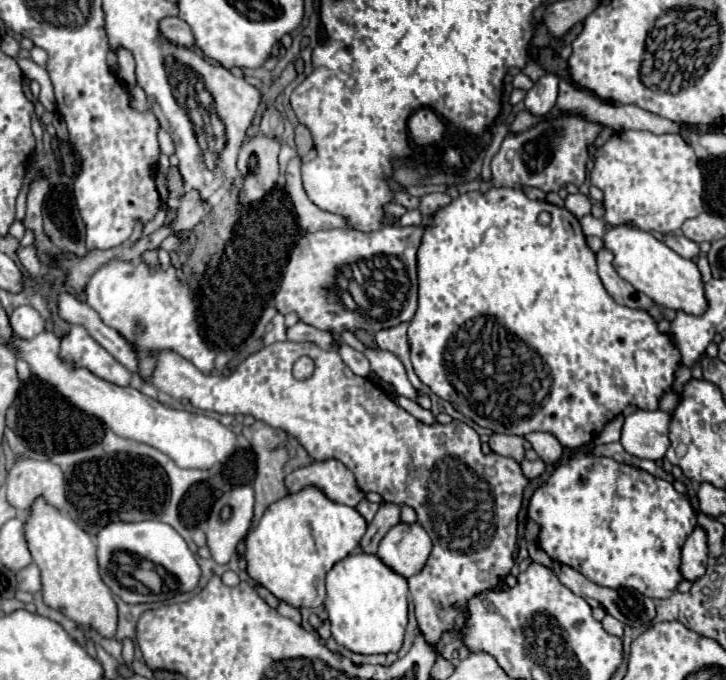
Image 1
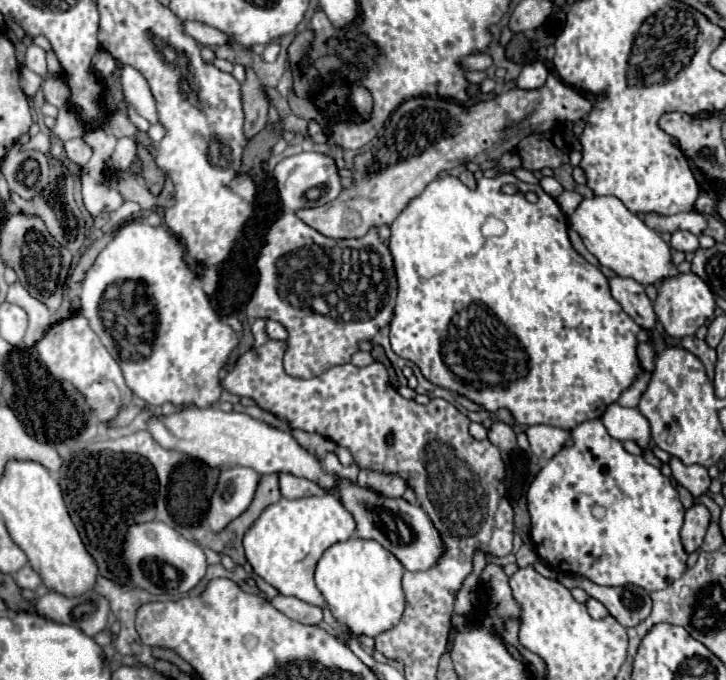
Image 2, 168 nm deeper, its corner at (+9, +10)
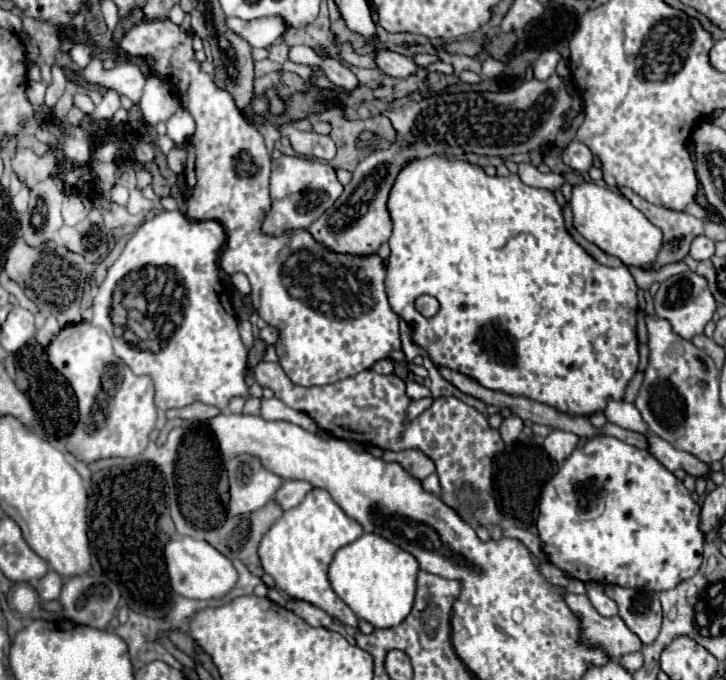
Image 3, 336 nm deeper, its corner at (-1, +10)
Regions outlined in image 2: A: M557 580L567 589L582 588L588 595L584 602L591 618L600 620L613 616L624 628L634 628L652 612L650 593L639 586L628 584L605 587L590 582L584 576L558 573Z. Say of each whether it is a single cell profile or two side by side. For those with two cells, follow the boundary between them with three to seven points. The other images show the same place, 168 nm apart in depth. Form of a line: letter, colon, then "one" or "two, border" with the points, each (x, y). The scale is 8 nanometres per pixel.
A: two, border (588, 597), (594, 597), (609, 614)

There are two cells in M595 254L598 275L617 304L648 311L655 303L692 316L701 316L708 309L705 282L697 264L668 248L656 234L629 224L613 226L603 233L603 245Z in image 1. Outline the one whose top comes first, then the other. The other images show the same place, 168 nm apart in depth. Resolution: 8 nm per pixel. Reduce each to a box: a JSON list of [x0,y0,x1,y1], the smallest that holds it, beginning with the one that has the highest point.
[[603,224,708,316],[596,245,653,311]]

